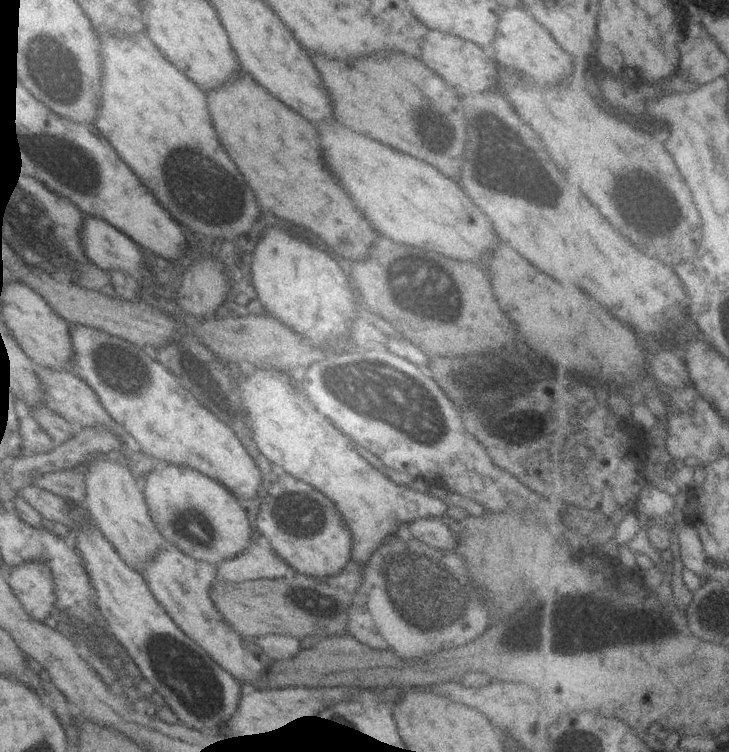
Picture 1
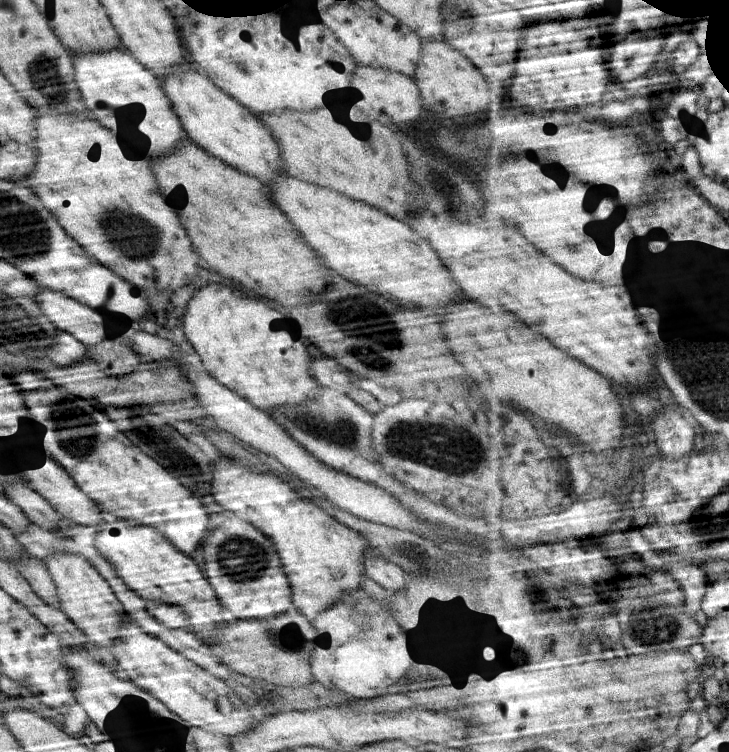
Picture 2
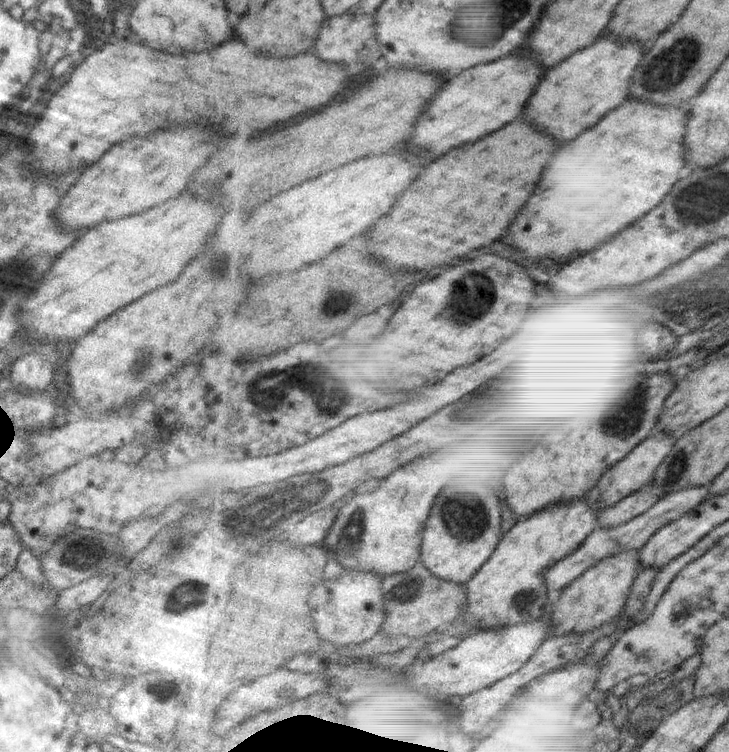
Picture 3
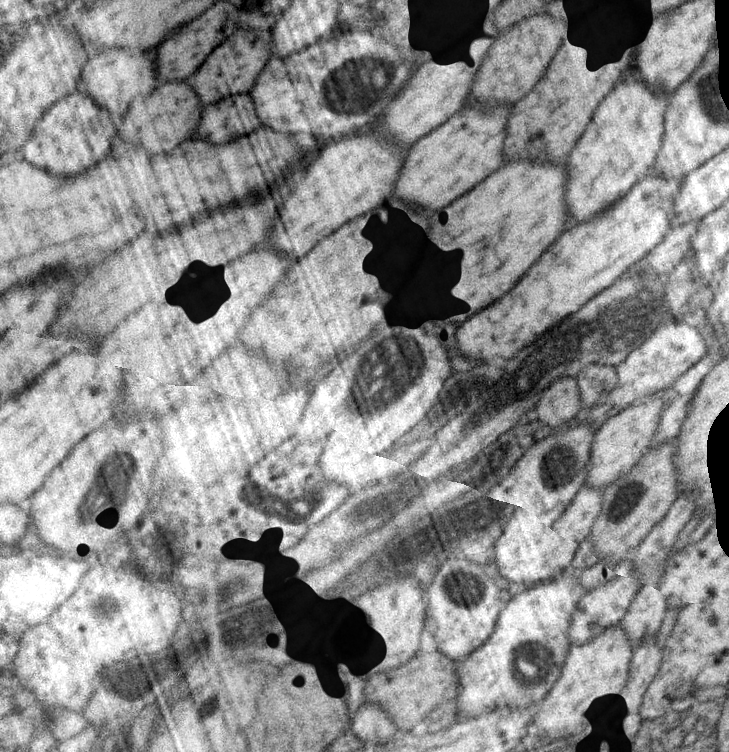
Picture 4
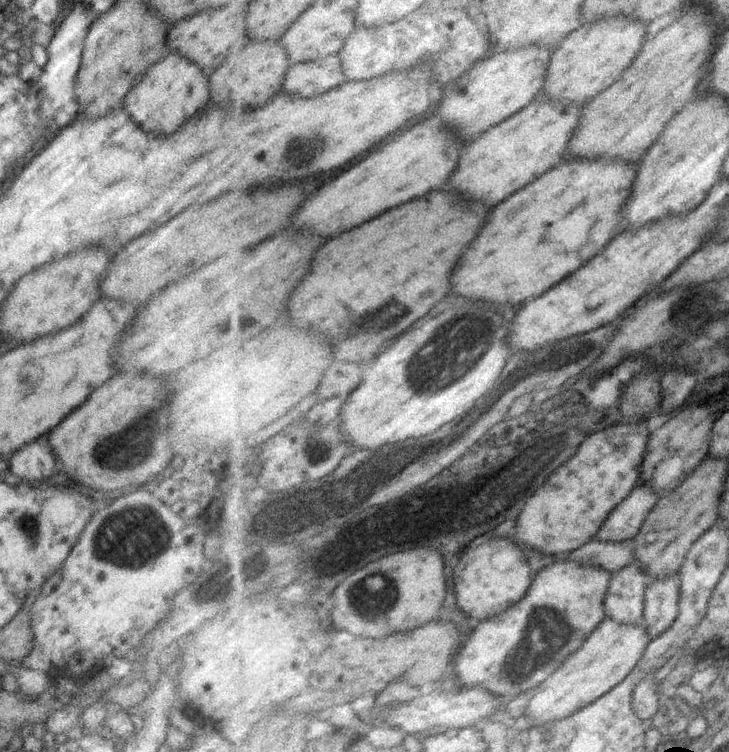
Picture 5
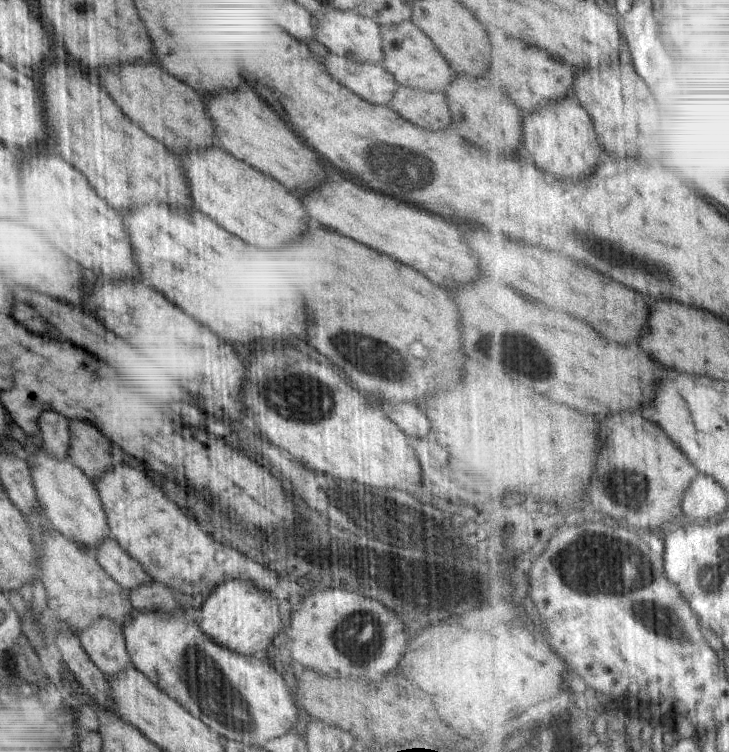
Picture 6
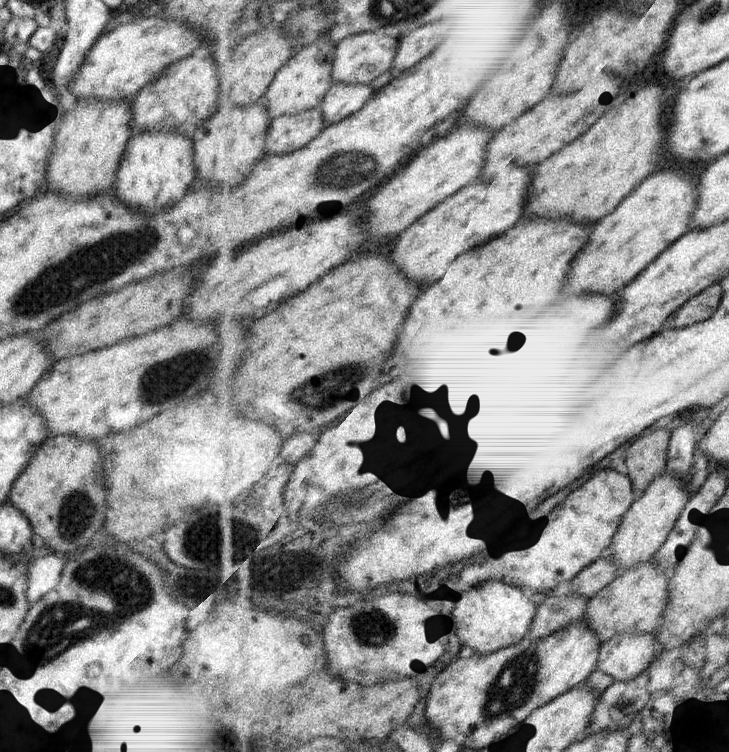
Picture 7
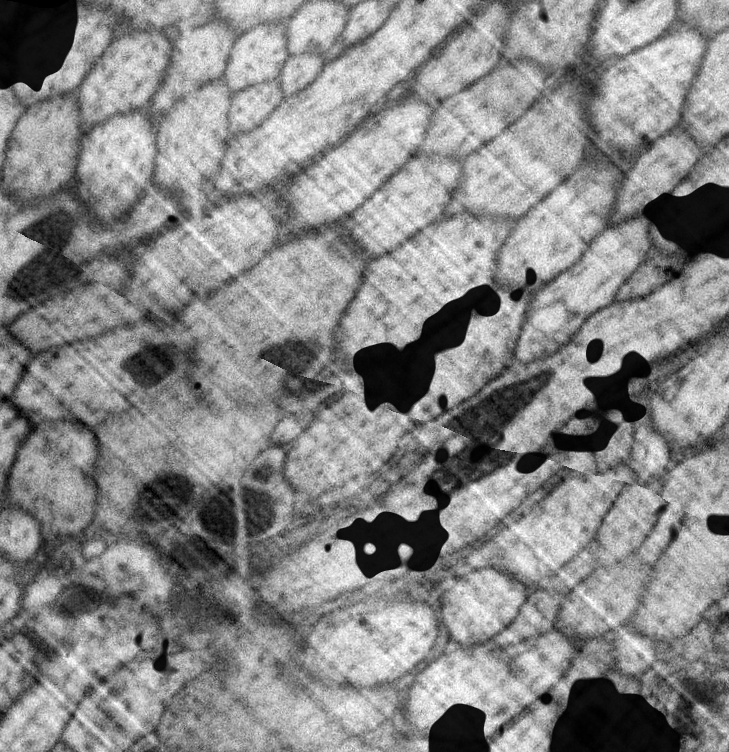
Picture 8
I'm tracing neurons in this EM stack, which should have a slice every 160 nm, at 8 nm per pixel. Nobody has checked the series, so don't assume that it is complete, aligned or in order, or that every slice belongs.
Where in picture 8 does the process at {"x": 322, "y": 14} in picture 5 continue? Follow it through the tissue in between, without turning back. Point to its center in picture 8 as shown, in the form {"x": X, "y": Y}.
{"x": 260, "y": 56}

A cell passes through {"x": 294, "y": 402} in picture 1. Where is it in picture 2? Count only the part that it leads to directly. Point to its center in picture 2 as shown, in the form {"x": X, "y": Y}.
{"x": 321, "y": 560}

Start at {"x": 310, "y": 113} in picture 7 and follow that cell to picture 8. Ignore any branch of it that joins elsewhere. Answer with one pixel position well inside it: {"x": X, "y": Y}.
{"x": 249, "y": 110}

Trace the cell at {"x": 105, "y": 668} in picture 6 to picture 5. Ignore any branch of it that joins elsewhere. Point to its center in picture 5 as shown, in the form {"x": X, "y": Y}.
{"x": 625, "y": 603}

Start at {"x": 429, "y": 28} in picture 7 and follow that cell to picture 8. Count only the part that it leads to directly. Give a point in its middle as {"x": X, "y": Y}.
{"x": 367, "y": 19}

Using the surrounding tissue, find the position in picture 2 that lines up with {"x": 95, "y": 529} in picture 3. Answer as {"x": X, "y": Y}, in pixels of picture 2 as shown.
{"x": 612, "y": 605}

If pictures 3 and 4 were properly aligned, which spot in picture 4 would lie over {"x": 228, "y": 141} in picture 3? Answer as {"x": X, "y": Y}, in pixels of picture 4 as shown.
{"x": 137, "y": 238}

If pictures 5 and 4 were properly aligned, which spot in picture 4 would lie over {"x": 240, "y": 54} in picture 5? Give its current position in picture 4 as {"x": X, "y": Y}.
{"x": 144, "y": 107}

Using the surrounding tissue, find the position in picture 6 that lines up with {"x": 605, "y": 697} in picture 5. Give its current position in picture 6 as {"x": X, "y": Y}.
{"x": 127, "y": 723}

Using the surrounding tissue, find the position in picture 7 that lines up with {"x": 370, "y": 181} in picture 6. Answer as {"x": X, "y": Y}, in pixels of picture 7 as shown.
{"x": 349, "y": 193}

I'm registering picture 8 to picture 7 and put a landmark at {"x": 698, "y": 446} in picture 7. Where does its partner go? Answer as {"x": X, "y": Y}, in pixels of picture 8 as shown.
{"x": 662, "y": 408}

